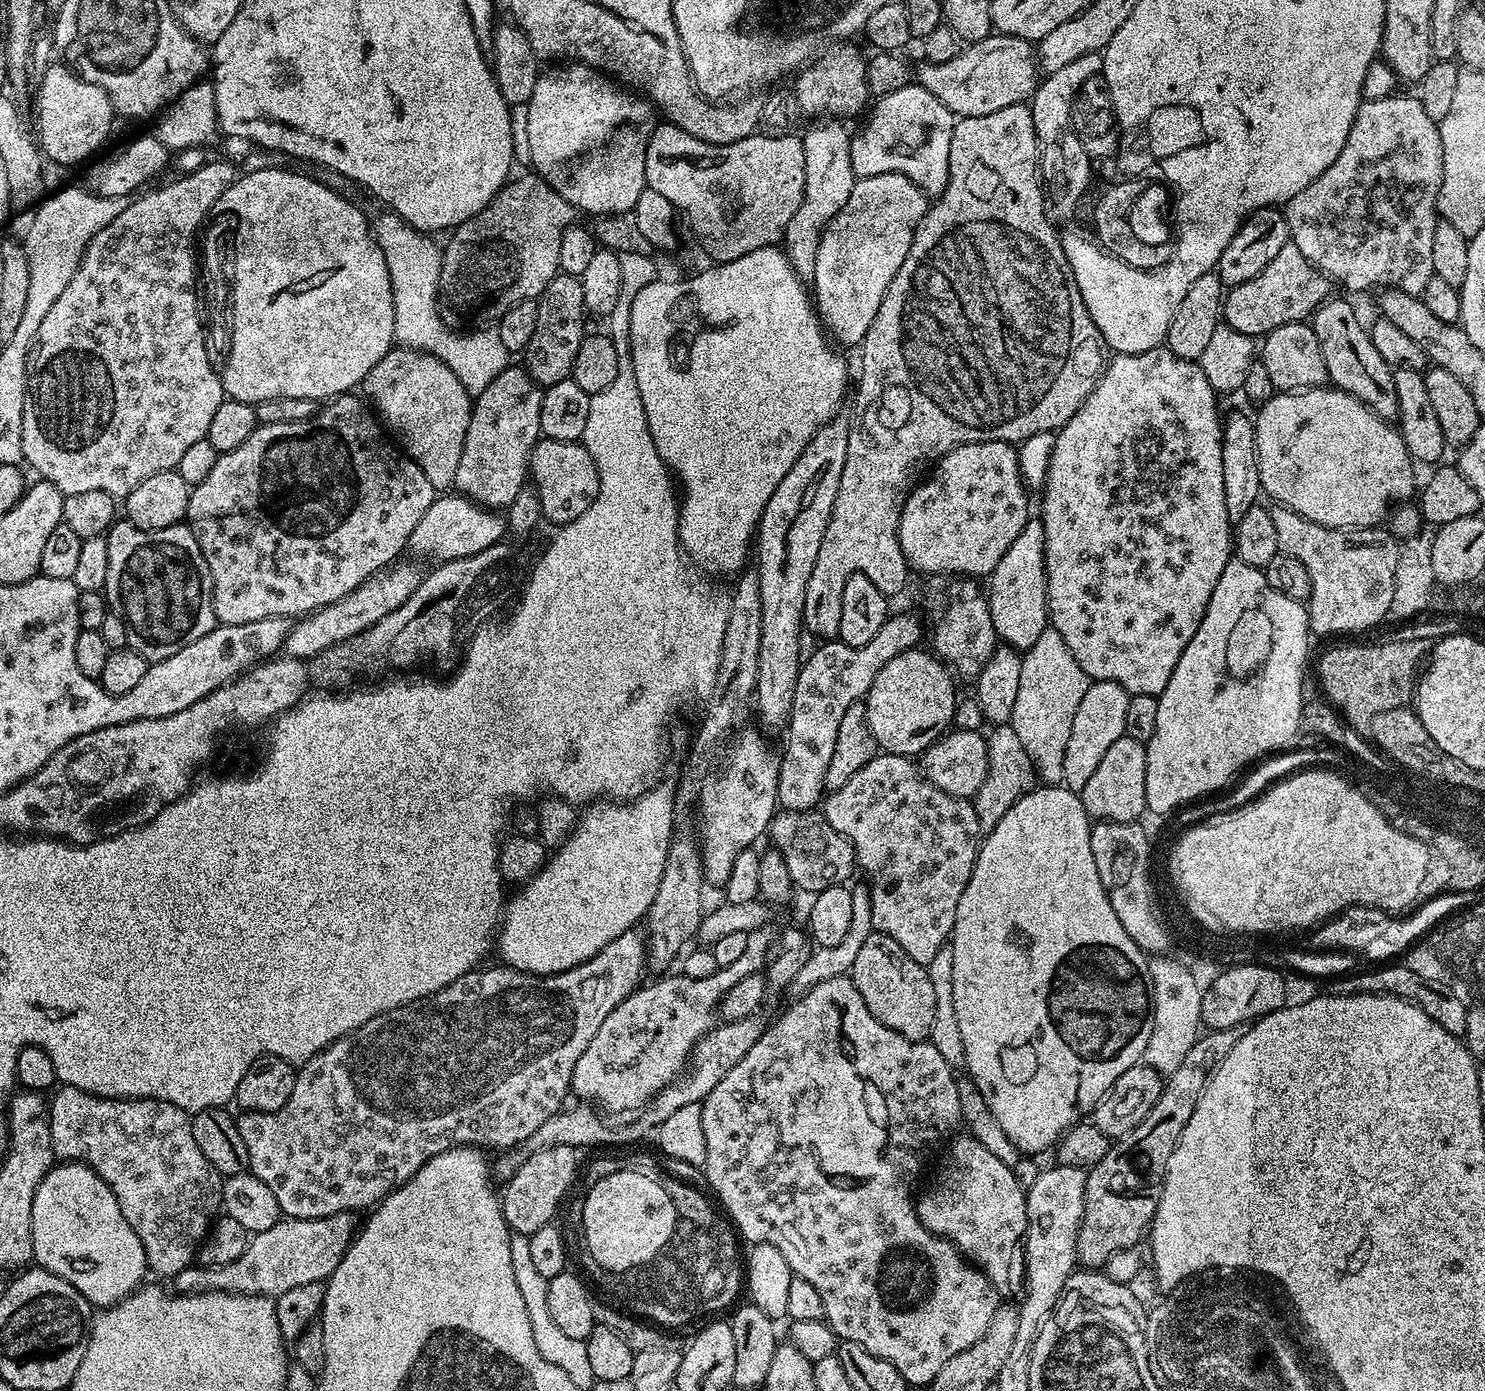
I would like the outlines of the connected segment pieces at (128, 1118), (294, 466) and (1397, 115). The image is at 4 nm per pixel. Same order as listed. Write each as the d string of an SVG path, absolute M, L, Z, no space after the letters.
M66 1084L51 1093L48 1125L57 1161L81 1160L85 1169L96 1172L98 1178L114 1190L114 1198L118 1198L118 1206L122 1206L122 1215L146 1250L148 1267L153 1273L171 1278L193 1267L208 1229L222 1212L222 1177L210 1162L206 1162L206 1154L198 1150L189 1113L170 1102L111 1100L86 1094Z
M356 394L337 396L331 402L325 403L316 415L308 420L257 424L250 438L246 438L246 442L242 442L238 450L221 452L217 455L213 469L210 470L210 474L206 474L206 482L191 485L186 520L202 550L202 558L206 558L206 566L210 566L212 605L220 624L245 624L275 616L289 618L306 616L309 612L346 598L346 594L353 592L358 585L376 573L383 572L399 557L396 555L400 551L408 548L410 534L414 534L414 526L418 526L422 514L430 510L432 501L438 495L437 489L430 486L426 474L422 474L416 463L404 455L403 451L389 439L381 421L373 415L369 405L359 395L357 396Z
M1393 94L1386 98L1377 100L1364 100L1360 105L1358 114L1354 118L1354 126L1350 126L1350 134L1346 138L1346 146L1342 146L1342 154L1334 158L1330 166L1302 194L1295 196L1286 205L1288 217L1288 235L1290 243L1302 250L1302 258L1306 258L1318 271L1323 272L1329 281L1345 284L1348 288L1368 288L1371 284L1380 284L1390 288L1400 288L1401 291L1411 296L1423 295L1426 283L1435 275L1434 266L1434 226L1438 219L1436 203L1440 197L1442 186L1442 174L1444 163L1442 162L1442 138L1440 137L1440 126L1437 121L1427 116L1426 110L1422 110L1422 102L1415 95L1400 96Z

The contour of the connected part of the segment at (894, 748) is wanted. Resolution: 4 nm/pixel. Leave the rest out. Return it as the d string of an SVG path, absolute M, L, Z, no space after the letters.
M914 647L886 662L862 701L870 734L881 753L919 757L953 727L958 703L957 681L938 656L928 650L920 651L919 647Z

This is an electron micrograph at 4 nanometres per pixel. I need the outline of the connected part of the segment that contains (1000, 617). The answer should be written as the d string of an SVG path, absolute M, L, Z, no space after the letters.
M1039 518L1028 519L1022 534L1018 534L1010 550L1002 554L1002 562L998 562L991 576L987 577L986 595L994 630L1005 645L1017 650L1028 649L1034 646L1034 642L1042 635L1042 630L1050 627L1044 561L1044 524Z

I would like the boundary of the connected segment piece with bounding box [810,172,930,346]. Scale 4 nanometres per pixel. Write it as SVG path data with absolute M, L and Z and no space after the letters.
M883 172L857 179L854 190L850 190L846 206L838 210L830 226L826 226L822 242L818 242L818 254L814 258L814 278L810 282L814 289L816 310L820 313L820 323L837 345L863 344L866 330L870 330L870 322L874 322L874 314L878 314L878 306L882 306L882 298L886 298L886 290L894 274L898 274L898 266L902 266L916 228L928 213L929 207L929 197L914 182L910 182L910 178L902 174Z

